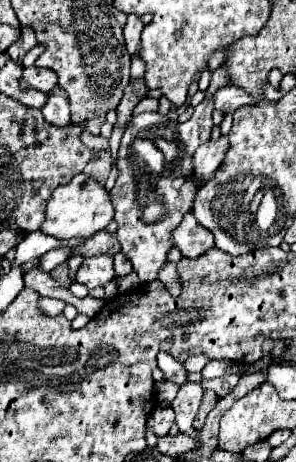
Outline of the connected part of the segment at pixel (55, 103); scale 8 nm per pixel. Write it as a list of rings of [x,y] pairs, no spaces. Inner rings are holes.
[[[48,94],[46,104],[42,106],[42,114],[50,124],[66,126],[70,122],[70,108],[68,100],[62,94]]]

